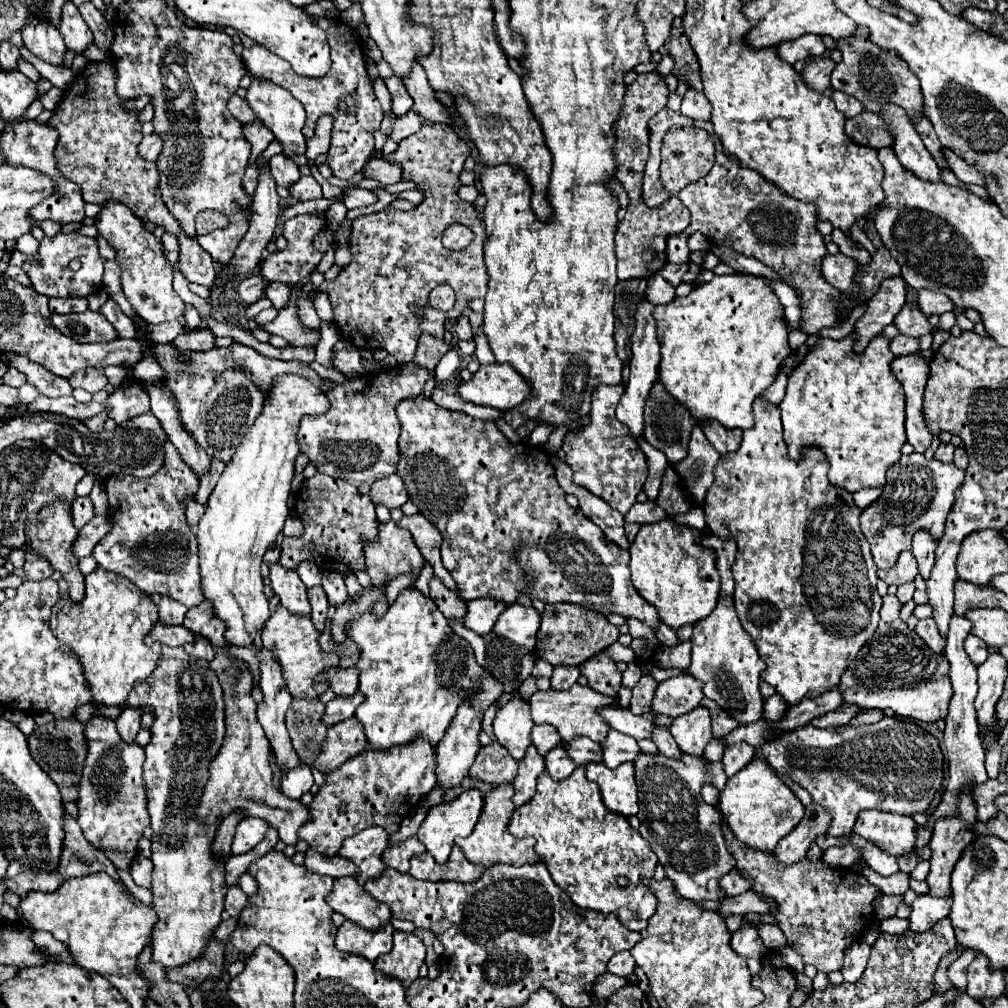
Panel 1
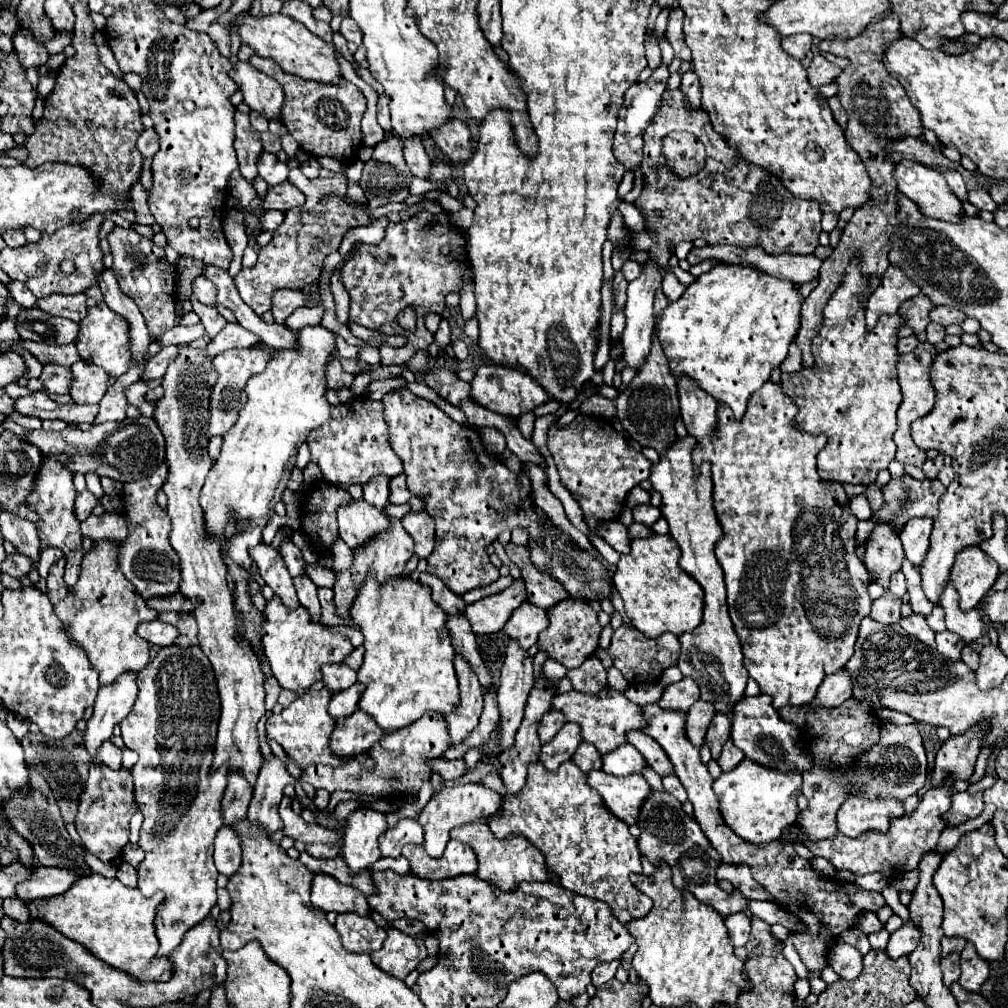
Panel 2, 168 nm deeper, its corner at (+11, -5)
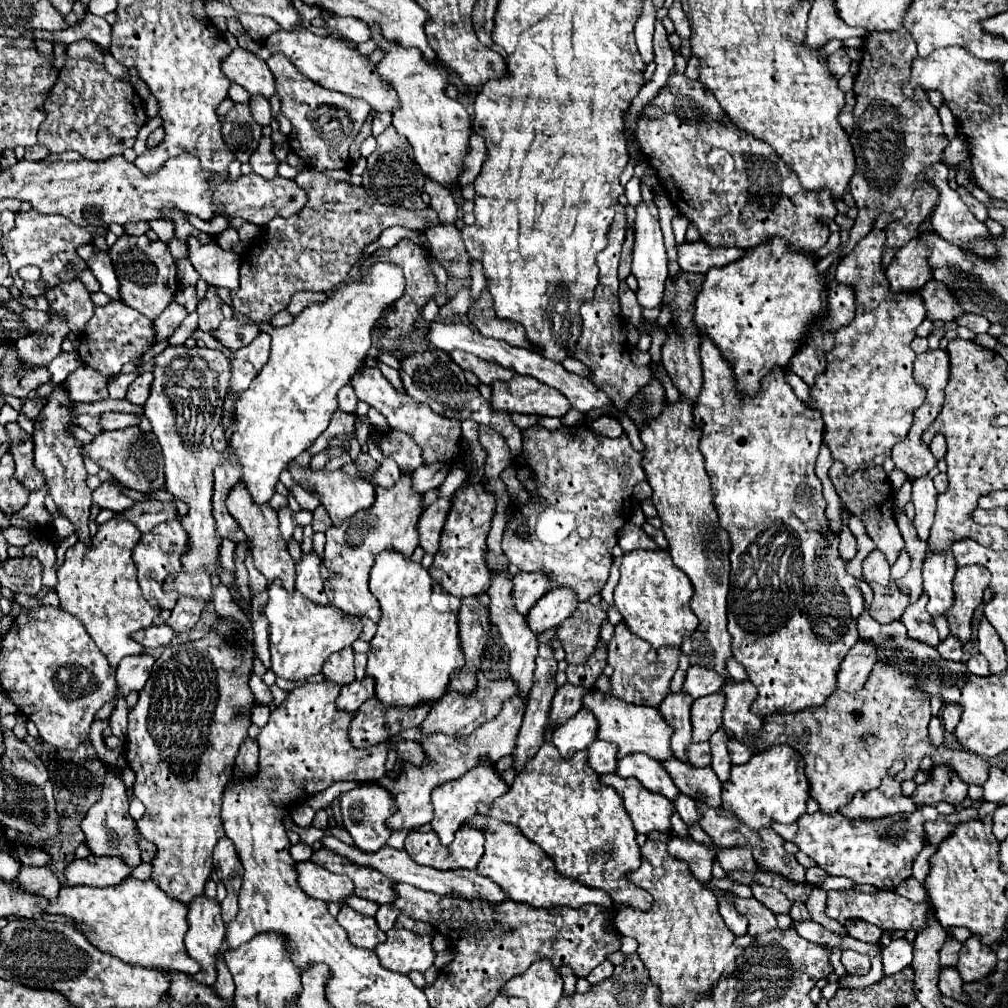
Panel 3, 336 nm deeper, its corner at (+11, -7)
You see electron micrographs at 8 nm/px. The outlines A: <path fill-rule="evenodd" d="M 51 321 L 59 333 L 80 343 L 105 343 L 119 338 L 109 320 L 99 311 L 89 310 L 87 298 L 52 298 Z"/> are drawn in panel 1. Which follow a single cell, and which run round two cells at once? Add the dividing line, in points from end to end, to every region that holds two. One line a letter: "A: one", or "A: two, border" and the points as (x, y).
A: two, border (88, 309), (81, 312), (53, 313)

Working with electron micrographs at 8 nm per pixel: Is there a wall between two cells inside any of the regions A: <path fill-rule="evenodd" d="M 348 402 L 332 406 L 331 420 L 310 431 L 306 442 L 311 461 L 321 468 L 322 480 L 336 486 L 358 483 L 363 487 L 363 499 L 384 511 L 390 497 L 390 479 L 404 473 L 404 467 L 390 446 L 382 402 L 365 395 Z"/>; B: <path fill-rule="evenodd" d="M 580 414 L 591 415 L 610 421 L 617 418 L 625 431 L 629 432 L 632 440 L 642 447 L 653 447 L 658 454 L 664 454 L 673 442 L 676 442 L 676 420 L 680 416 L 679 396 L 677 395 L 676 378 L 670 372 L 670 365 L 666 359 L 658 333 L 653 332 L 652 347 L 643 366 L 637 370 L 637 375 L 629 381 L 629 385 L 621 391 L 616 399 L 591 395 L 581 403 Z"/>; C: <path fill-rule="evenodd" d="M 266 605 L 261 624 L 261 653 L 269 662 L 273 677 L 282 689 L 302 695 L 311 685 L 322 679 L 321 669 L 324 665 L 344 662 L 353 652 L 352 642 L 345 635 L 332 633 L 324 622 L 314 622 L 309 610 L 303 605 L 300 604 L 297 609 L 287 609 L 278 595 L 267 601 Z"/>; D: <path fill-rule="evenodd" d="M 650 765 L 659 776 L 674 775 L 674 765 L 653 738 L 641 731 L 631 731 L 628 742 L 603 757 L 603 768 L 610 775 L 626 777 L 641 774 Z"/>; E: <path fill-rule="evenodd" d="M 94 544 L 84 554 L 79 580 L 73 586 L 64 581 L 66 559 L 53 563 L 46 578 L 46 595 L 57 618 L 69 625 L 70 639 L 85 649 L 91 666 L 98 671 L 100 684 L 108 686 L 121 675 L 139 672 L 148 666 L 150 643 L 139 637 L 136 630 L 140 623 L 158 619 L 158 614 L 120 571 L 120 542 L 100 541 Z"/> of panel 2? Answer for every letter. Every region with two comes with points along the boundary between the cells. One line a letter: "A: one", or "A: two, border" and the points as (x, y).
A: two, border (391, 478), (386, 474), (375, 474), (362, 485)
B: one
C: one
D: two, border (627, 742), (639, 751), (648, 764)
E: one

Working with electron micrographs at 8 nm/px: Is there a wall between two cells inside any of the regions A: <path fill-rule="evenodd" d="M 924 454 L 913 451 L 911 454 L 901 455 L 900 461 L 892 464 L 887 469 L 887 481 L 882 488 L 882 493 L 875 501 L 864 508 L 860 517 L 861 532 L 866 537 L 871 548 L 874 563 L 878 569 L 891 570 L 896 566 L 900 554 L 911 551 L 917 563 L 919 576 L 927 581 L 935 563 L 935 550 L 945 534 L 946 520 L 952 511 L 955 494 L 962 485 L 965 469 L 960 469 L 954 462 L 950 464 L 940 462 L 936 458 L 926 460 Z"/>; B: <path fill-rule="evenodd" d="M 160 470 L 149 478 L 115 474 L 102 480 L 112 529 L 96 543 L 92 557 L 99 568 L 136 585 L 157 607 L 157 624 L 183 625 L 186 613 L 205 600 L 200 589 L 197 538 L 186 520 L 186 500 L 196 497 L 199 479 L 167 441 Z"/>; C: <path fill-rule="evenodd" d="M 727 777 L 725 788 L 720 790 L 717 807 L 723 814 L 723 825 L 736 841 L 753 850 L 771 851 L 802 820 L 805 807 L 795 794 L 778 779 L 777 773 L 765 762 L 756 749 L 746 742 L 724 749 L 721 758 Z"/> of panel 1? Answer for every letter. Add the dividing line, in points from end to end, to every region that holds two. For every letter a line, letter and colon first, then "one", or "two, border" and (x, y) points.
A: two, border (937, 542), (925, 530), (920, 529), (912, 537), (910, 542), (911, 550)
B: two, border (150, 596), (155, 592), (167, 595), (189, 608)
C: two, border (759, 753), (733, 776), (727, 778)

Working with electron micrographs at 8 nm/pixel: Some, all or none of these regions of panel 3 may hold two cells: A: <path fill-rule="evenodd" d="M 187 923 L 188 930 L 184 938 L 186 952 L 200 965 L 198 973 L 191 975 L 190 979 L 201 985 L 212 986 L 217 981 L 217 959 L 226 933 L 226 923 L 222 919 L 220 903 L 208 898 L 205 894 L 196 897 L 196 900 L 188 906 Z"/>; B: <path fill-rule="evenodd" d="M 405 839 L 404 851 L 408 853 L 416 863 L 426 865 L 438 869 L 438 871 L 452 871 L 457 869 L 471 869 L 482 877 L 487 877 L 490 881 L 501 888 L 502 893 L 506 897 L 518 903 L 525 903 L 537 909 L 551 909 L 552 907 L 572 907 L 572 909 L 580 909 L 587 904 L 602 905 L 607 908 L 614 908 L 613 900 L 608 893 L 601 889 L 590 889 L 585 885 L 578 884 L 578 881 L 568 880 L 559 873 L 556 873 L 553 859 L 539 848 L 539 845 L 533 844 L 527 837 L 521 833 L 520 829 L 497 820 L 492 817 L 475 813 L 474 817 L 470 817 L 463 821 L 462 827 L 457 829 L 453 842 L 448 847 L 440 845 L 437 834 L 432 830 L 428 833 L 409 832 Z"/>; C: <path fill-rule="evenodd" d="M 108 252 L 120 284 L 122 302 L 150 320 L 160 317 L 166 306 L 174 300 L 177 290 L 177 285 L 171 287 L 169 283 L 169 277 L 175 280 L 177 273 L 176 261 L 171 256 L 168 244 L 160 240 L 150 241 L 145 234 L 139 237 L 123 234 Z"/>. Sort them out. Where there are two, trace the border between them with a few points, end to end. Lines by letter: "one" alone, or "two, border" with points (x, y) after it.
A: one
B: two, border (463, 824), (478, 828), (483, 836), (483, 851), (474, 870)
C: one

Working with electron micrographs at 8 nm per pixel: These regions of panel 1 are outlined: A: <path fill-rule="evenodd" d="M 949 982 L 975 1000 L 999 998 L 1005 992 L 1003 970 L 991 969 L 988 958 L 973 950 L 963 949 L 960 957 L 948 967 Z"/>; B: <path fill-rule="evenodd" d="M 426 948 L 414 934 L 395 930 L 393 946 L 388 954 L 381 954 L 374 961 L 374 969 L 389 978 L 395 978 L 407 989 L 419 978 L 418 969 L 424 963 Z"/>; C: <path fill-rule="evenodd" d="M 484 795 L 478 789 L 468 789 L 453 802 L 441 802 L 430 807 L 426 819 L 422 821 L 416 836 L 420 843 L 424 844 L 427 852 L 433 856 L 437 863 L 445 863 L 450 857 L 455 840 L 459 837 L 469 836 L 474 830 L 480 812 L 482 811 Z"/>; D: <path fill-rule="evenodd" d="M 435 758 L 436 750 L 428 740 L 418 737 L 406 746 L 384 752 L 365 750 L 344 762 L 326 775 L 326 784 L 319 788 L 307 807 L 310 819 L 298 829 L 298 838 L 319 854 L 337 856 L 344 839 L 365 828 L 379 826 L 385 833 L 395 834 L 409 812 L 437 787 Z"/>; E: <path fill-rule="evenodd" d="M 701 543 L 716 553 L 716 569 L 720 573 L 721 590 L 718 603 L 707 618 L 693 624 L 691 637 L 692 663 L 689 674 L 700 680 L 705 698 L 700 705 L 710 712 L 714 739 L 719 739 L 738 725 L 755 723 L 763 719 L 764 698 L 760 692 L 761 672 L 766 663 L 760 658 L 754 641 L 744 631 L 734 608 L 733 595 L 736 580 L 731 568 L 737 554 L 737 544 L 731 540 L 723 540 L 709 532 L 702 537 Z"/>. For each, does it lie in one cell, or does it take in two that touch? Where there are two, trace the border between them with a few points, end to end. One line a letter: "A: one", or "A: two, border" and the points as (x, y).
A: two, border (977, 953), (966, 969), (965, 990)
B: one
C: one
D: one
E: two, border (705, 698), (708, 697), (715, 701), (739, 724)

